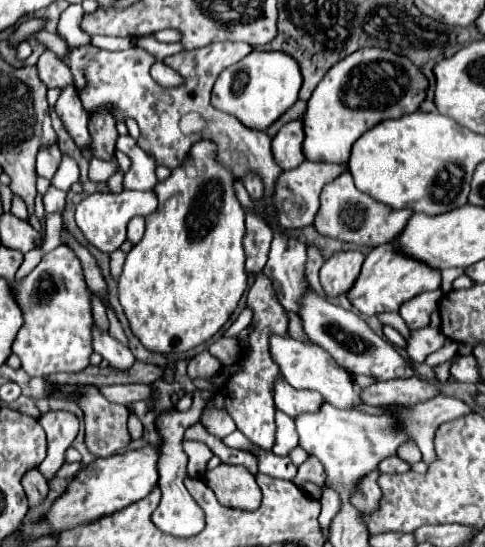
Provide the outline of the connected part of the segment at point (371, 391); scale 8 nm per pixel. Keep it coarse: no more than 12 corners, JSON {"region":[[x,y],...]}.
{"region":[[415,376],[375,382],[361,392],[369,406],[411,406],[439,390]]}

